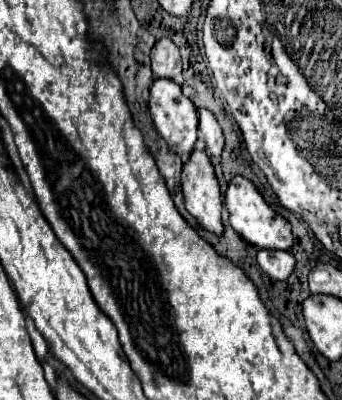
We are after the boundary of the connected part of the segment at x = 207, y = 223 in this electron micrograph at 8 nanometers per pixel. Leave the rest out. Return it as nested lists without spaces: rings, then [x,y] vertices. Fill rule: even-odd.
[[[194,151],[182,171],[182,193],[190,215],[210,233],[224,235],[220,185],[206,151]]]

